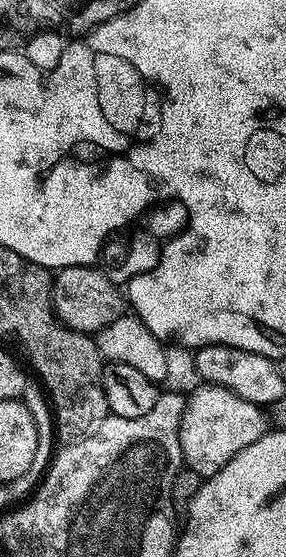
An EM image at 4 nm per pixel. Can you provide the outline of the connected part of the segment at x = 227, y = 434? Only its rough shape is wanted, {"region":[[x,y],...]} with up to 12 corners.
{"region":[[203,382],[179,424],[184,465],[206,478],[261,439],[269,416]]}

